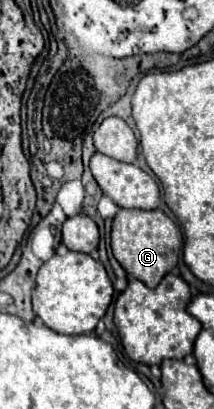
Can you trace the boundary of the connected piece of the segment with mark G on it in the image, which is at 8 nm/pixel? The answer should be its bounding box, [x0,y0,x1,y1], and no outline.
[112,208,182,288]

